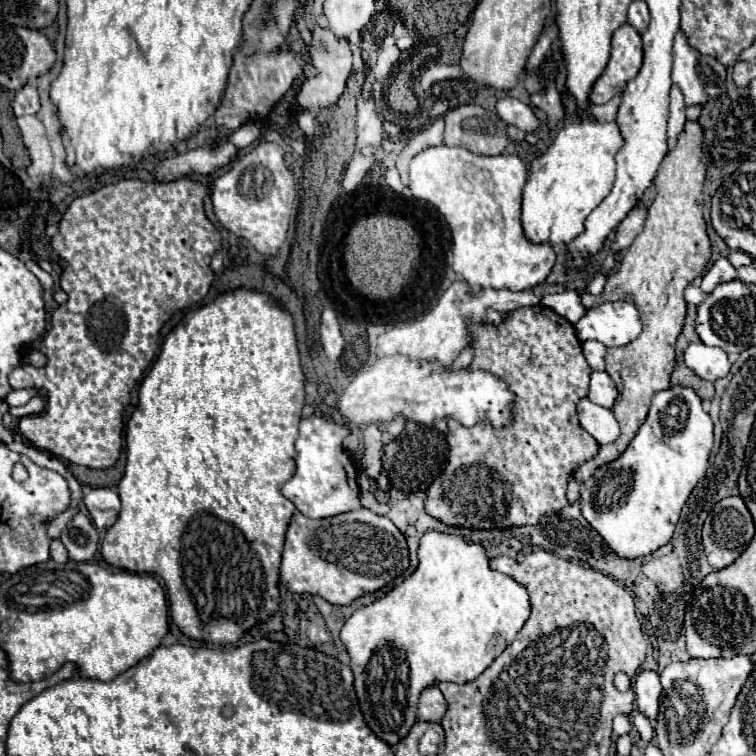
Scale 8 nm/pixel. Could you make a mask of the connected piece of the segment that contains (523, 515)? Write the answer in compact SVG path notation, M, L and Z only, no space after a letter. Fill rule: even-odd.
M543 305L515 309L503 323L479 325L479 329L471 329L471 335L475 349L471 367L485 369L497 377L503 377L509 389L517 395L515 425L511 425L511 429L491 429L491 425L483 423L467 429L455 421L447 421L449 463L427 489L425 509L431 517L455 527L501 529L507 525L535 525L543 515L555 513L567 505L567 477L599 449L597 441L579 425L575 411L579 399L587 395L591 367L581 353L581 341L573 325ZM499 479L505 481L507 487L499 487Z

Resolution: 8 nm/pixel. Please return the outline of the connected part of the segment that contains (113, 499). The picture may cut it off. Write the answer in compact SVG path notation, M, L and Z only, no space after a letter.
M89 487L85 489L85 507L93 519L93 523L99 529L107 529L115 523L115 517L119 515L121 501L119 495L109 487Z

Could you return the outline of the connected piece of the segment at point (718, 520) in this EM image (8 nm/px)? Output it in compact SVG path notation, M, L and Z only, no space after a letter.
M727 497L727 499L719 501L703 525L703 547L705 547L709 565L713 569L723 569L723 567L731 565L743 553L743 549L751 541L753 533L755 533L755 525L753 525L751 515L747 513L747 507L741 497Z

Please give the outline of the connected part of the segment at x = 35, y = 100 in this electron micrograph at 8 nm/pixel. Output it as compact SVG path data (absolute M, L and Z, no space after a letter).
M23 85L13 99L13 111L15 115L25 115L25 113L37 113L39 111L39 95L33 85Z

